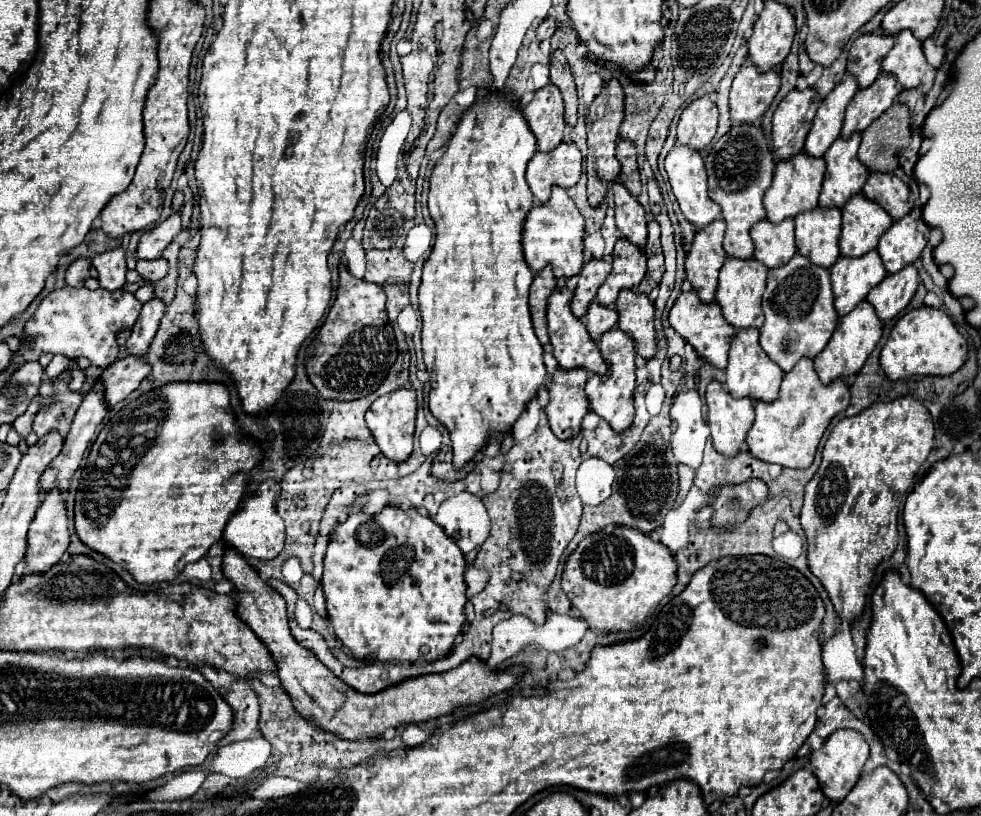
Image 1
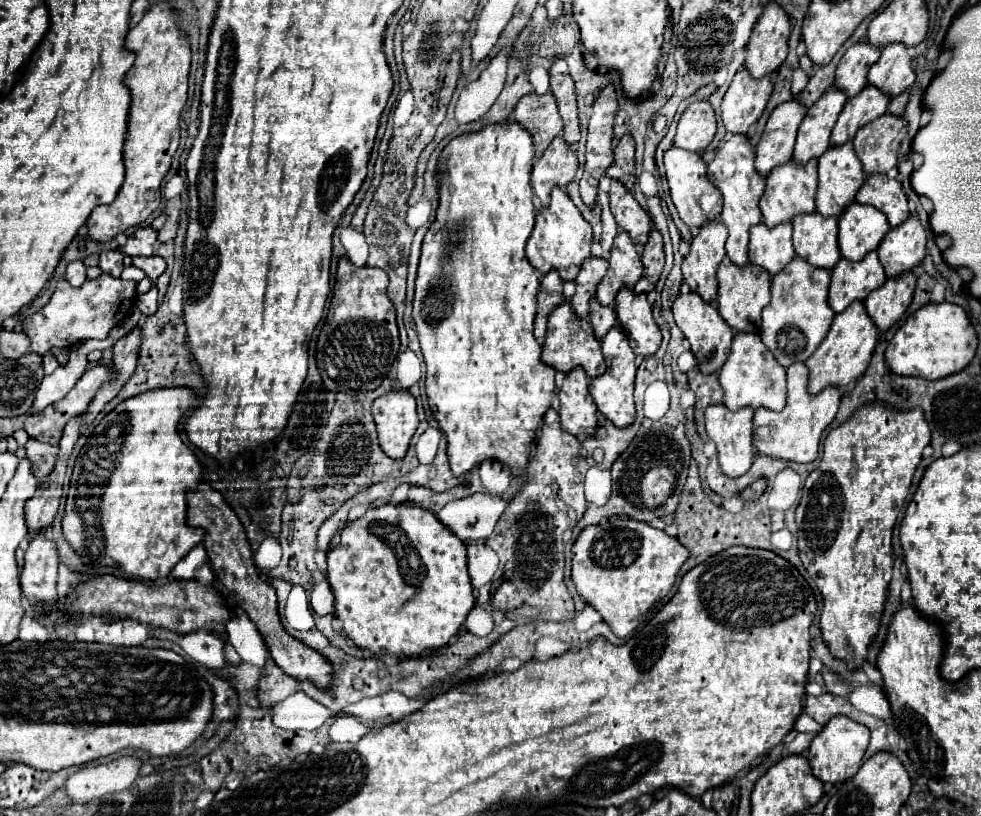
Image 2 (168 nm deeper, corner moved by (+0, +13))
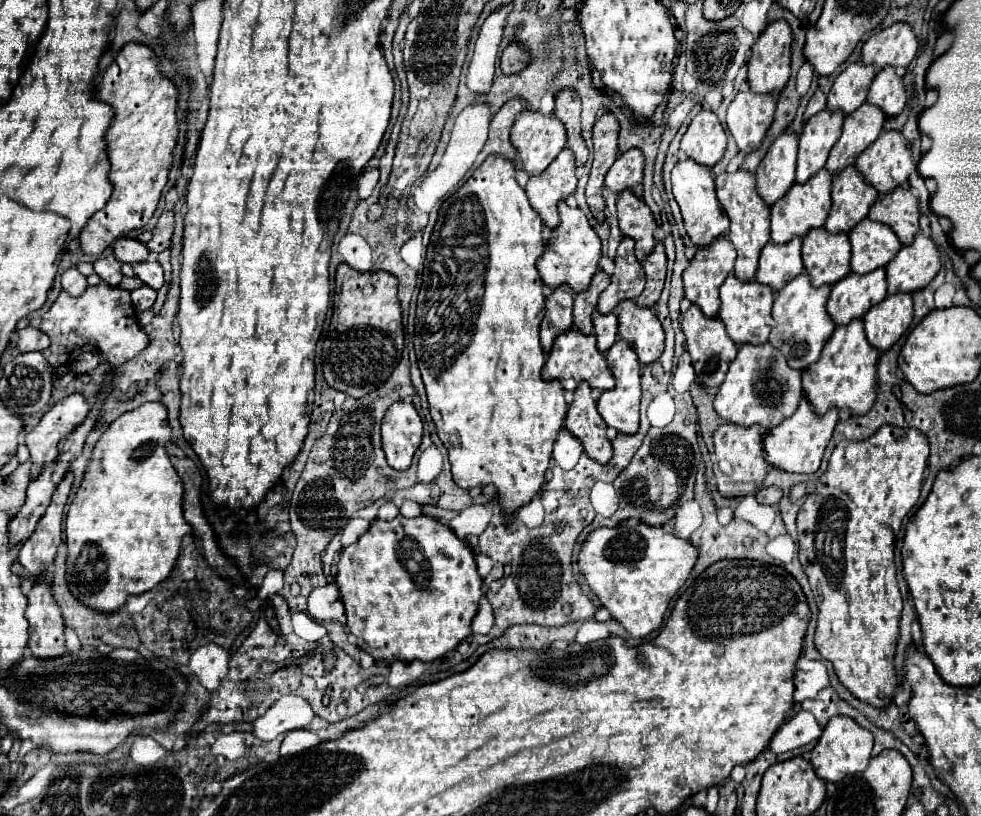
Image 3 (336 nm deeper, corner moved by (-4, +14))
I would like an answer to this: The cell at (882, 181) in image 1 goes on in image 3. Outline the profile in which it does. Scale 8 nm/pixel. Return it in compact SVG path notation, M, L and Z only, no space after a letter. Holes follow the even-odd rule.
M896 186L892 192L878 196L878 200L870 206L868 218L888 224L900 242L912 242L918 232L918 200L910 194L910 190Z

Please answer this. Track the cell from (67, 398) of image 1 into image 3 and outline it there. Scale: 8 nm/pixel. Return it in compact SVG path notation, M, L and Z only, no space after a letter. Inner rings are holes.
M74 392L50 406L40 422L26 430L26 446L32 456L32 478L40 474L46 464L56 460L58 442L86 418L88 410L90 402L84 398L84 394Z

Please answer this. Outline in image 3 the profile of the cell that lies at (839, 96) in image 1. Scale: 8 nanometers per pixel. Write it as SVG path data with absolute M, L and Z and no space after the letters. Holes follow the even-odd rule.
M822 110L806 122L798 146L798 164L796 164L798 182L806 182L812 174L824 168L830 148L840 138L842 120L844 120L842 110L836 112Z

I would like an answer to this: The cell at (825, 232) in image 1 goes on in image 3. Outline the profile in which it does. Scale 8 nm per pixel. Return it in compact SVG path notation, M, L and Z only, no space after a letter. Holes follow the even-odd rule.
M812 228L802 240L802 260L814 286L834 284L850 272L850 242L846 234L828 234L824 228Z

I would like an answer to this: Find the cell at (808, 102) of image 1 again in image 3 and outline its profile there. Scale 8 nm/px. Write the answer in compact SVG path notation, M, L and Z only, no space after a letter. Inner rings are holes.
M786 128L768 148L756 170L756 188L768 206L780 200L794 182L798 136Z

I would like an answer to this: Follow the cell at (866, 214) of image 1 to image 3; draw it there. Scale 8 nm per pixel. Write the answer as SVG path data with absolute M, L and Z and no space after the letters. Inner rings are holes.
M864 218L860 226L852 228L848 232L848 238L852 244L850 264L852 272L856 274L866 274L886 266L902 246L888 224L874 222L870 218Z

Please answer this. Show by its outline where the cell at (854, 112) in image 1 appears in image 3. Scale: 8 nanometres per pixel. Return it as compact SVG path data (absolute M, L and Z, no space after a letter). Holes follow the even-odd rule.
M864 102L860 108L856 108L852 114L848 114L844 118L842 136L830 150L826 170L838 172L844 166L854 164L858 154L878 138L878 134L882 132L884 120L886 118L884 118L882 110L868 102Z

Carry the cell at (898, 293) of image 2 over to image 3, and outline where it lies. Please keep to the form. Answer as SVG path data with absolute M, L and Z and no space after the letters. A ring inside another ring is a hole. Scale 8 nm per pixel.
M898 292L886 296L880 304L872 306L864 316L868 342L878 350L888 350L910 326L914 316L912 294Z

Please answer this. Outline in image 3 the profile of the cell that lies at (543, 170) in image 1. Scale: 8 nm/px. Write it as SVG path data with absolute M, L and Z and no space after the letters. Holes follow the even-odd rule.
M564 148L556 160L536 176L530 176L526 194L534 210L550 228L558 226L558 202L566 200L576 190L576 160L572 150Z

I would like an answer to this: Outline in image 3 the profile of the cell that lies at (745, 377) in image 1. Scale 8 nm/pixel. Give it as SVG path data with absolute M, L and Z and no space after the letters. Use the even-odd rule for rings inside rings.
M742 344L736 358L730 362L726 380L718 388L714 408L728 422L740 426L760 424L762 428L770 428L788 418L788 414L796 410L800 398L800 372L786 364L786 358L780 354L780 350L772 348L772 344Z

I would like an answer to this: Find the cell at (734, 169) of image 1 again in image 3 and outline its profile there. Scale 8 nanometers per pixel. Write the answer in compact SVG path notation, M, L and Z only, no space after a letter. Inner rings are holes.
M736 170L732 174L726 174L726 182L722 188L716 188L718 200L724 208L724 212L730 218L730 230L728 238L732 240L738 258L734 264L734 276L740 280L752 280L758 268L758 256L762 246L770 240L770 206L764 204L764 200L756 192L756 178L748 170Z

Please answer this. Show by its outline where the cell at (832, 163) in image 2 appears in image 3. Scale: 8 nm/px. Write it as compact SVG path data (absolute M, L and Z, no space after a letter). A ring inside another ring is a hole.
M846 166L832 174L832 208L824 228L828 232L848 232L868 216L868 206L878 192L864 180L856 166Z

